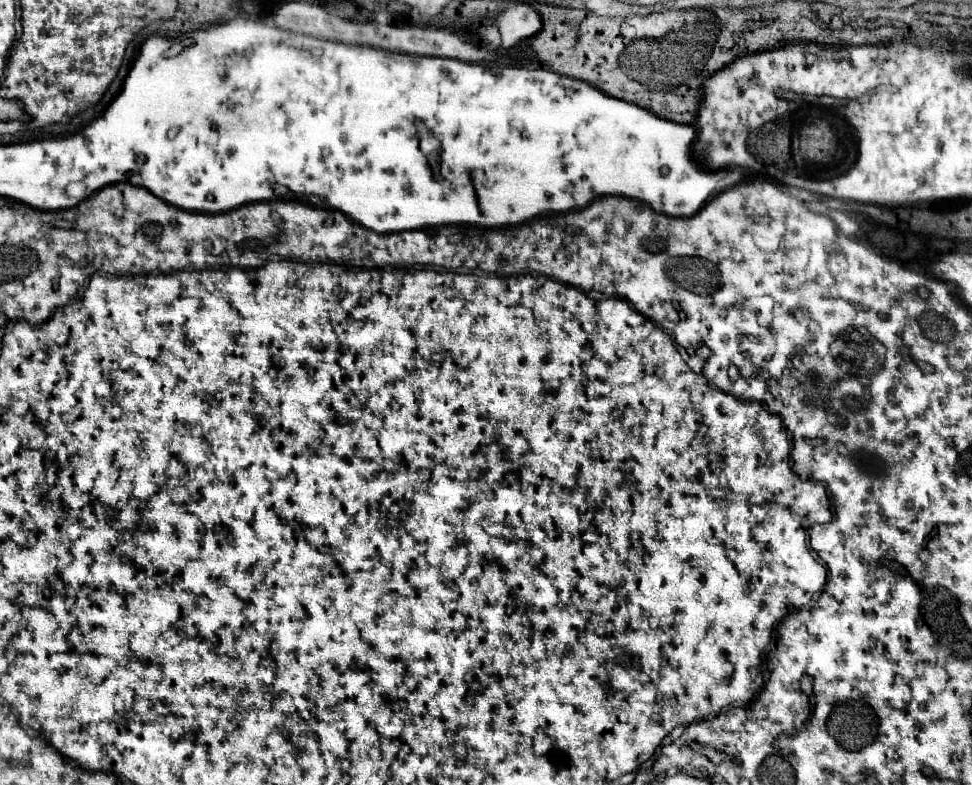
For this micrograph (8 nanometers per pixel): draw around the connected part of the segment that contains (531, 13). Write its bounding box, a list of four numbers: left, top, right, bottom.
[497,2,541,46]

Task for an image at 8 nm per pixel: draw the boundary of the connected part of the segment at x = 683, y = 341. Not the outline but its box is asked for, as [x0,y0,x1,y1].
[673,319,705,348]

